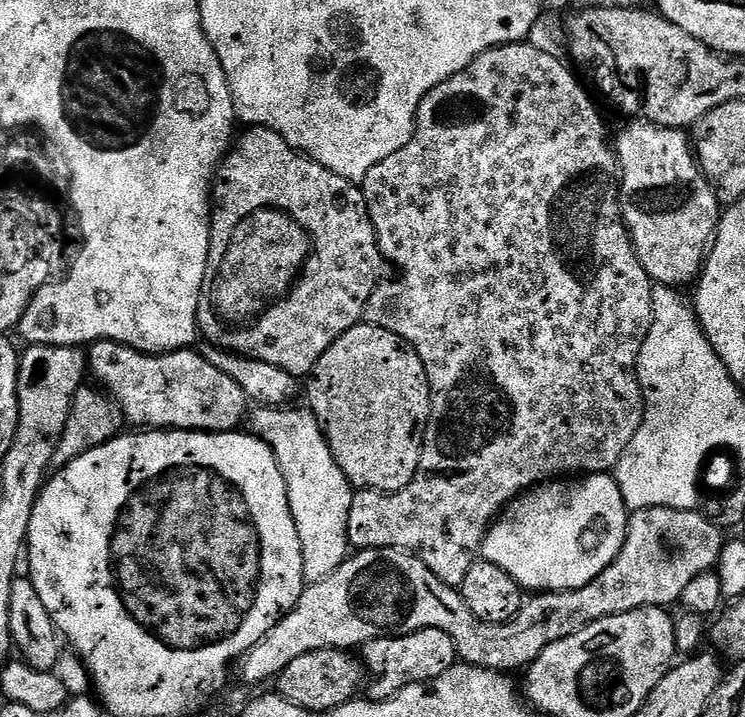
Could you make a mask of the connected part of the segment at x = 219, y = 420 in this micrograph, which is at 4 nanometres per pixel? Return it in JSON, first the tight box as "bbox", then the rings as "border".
{"bbox":[86,340,250,432],"border":[[[97,340],[95,344],[87,349],[86,355],[88,357],[88,368],[97,376],[99,387],[111,396],[120,409],[121,416],[133,429],[136,430],[179,430],[182,432],[234,432],[241,427],[240,423],[245,423],[246,413],[250,408],[250,401],[246,393],[243,392],[242,387],[234,382],[233,378],[224,374],[217,367],[210,365],[206,358],[200,356],[199,351],[196,350],[177,350],[175,352],[161,352],[159,354],[149,354],[147,352],[139,352],[137,348],[132,348],[129,344],[119,344],[113,340]]]}

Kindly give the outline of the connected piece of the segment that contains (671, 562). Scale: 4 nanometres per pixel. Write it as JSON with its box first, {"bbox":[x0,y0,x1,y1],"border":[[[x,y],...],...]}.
{"bbox":[239,508,725,684],"border":[[[641,508],[628,517],[626,542],[618,558],[614,558],[614,562],[606,566],[606,570],[602,570],[594,582],[569,592],[541,592],[533,595],[525,599],[518,615],[505,624],[479,620],[460,597],[459,587],[442,582],[442,578],[438,578],[438,574],[434,574],[434,570],[430,570],[430,566],[426,566],[419,556],[403,552],[401,548],[365,548],[345,560],[338,570],[334,570],[334,574],[308,584],[295,606],[245,654],[239,665],[240,672],[246,683],[264,684],[267,680],[275,681],[280,672],[286,670],[290,662],[294,662],[294,658],[302,658],[302,654],[310,654],[314,650],[352,650],[355,644],[363,646],[384,636],[405,636],[418,630],[434,628],[450,634],[456,644],[456,655],[463,663],[512,674],[515,668],[527,669],[538,658],[538,654],[546,650],[546,646],[562,642],[562,638],[570,638],[570,634],[578,634],[578,630],[598,622],[604,616],[676,604],[686,586],[690,586],[698,574],[711,572],[717,567],[725,543],[725,533],[714,522],[710,522],[703,511]]]}

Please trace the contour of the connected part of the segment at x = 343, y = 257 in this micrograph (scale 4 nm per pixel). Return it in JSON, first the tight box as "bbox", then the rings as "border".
{"bbox":[196,127,386,378],"border":[[[249,127],[244,137],[241,135],[235,141],[234,147],[224,157],[215,181],[212,185],[212,229],[210,230],[210,254],[204,275],[204,285],[200,291],[196,323],[198,332],[207,343],[217,348],[227,349],[240,356],[248,356],[278,366],[280,370],[288,371],[297,378],[307,377],[314,370],[318,358],[346,330],[364,320],[364,311],[374,294],[374,290],[385,279],[386,261],[368,207],[364,201],[364,193],[359,183],[342,178],[317,160],[310,160],[282,139],[269,128]]]}

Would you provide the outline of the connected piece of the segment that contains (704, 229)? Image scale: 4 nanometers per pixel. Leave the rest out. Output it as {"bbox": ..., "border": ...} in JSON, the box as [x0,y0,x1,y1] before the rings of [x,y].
{"bbox":[614,118,722,289],"border":[[[636,118],[633,124],[628,124],[620,132],[620,137],[615,137],[614,147],[616,149],[616,158],[618,161],[618,183],[620,186],[620,211],[624,222],[628,226],[628,232],[632,235],[632,244],[636,247],[638,258],[646,270],[646,274],[657,285],[665,288],[683,289],[683,284],[689,286],[695,285],[699,281],[701,272],[704,271],[704,261],[707,260],[709,251],[716,238],[716,229],[720,227],[720,218],[722,215],[722,205],[715,188],[712,187],[711,180],[704,175],[700,169],[700,161],[697,160],[694,151],[693,141],[690,139],[687,131],[678,128],[663,128],[657,124],[649,124],[643,118]]]}

